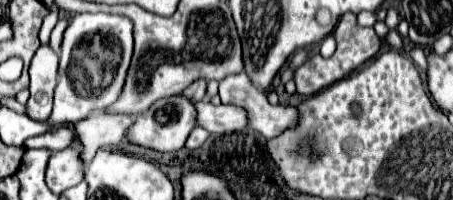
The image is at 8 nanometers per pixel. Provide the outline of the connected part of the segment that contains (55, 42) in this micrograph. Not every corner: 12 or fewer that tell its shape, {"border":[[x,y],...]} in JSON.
{"border":[[60,20],[51,32],[49,44],[60,53],[68,20]]}

